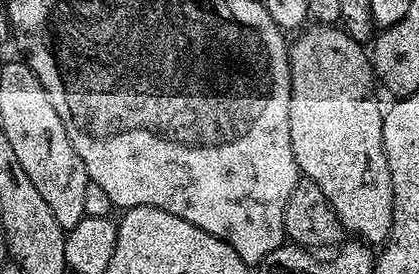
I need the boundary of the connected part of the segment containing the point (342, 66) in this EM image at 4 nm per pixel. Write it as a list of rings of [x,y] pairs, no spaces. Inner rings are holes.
[[[314,25],[311,28],[311,31],[303,30],[297,36],[299,39],[295,43],[293,40],[289,48],[292,153],[296,157],[299,172],[320,185],[324,197],[328,197],[328,205],[332,205],[343,228],[367,245],[381,245],[392,229],[394,198],[388,157],[384,157],[384,107],[378,104],[378,95],[374,92],[376,76],[372,59],[367,48],[357,43],[345,29],[334,25]]]

